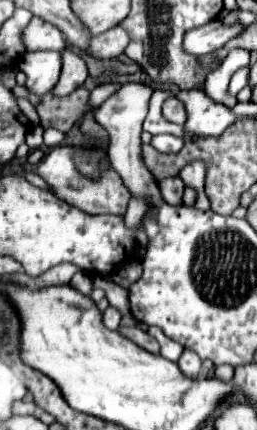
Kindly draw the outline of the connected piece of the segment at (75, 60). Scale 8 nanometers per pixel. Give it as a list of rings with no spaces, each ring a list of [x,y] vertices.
[[[66,49],[62,51],[62,75],[60,81],[56,83],[54,93],[72,93],[72,89],[76,89],[76,85],[82,85],[86,77],[88,77],[86,61],[74,51]]]

